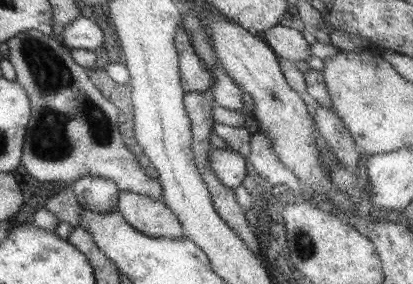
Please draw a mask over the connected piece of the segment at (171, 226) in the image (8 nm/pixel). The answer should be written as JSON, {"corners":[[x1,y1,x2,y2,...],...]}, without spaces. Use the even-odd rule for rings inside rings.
{"corners":[[120,191,118,211,140,233,159,238,185,238,175,213,164,203,131,191]]}

